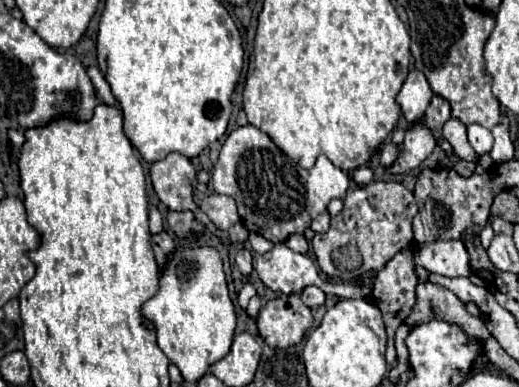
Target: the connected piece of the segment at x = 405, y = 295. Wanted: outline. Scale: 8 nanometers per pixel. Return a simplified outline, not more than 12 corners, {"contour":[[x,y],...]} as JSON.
{"contour":[[395,254],[367,298],[383,312],[387,362],[395,362],[395,330],[415,304],[415,264]]}

